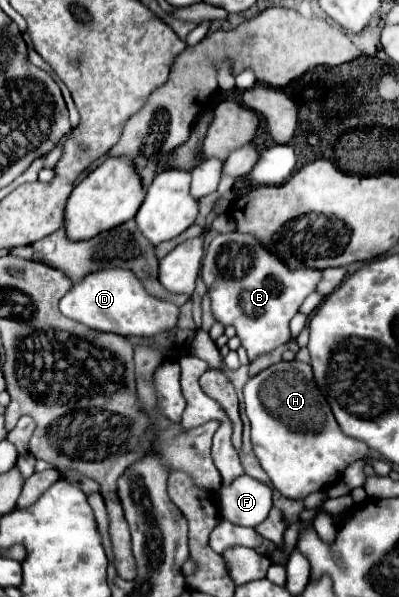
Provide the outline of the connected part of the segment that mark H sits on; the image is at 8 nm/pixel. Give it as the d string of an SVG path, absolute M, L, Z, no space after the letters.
M302 361L274 363L244 387L246 415L252 425L252 445L274 487L290 499L304 499L336 481L344 469L368 453L368 445L342 433L332 409L314 383L312 367Z

